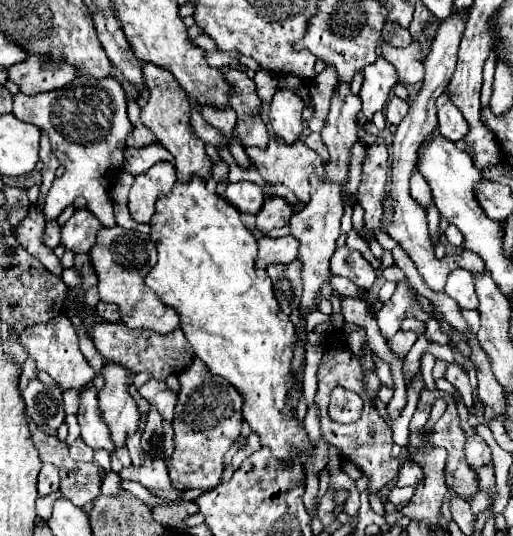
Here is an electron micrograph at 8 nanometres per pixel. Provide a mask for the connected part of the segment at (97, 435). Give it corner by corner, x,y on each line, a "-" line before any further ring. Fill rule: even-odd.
86,388
80,392
80,408
78,408
78,424
82,428
80,438
90,448
104,448
108,452
114,450
114,444
108,436
108,426
98,416
98,400
96,400
96,388

